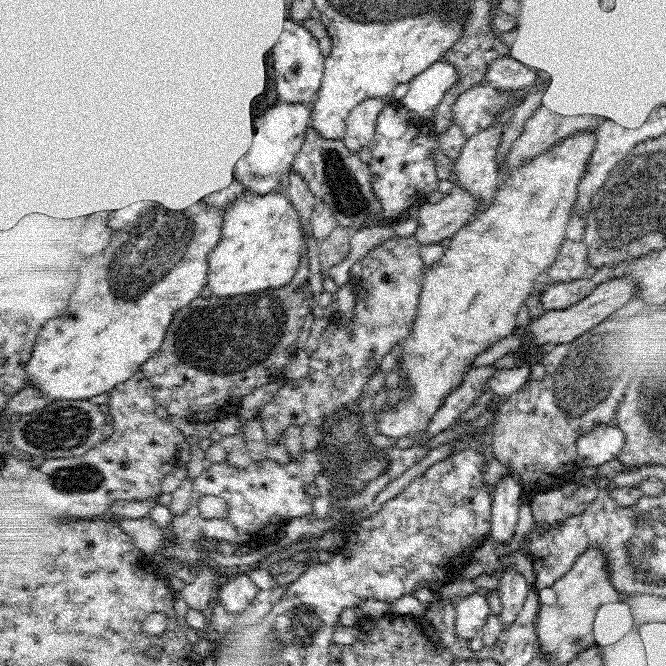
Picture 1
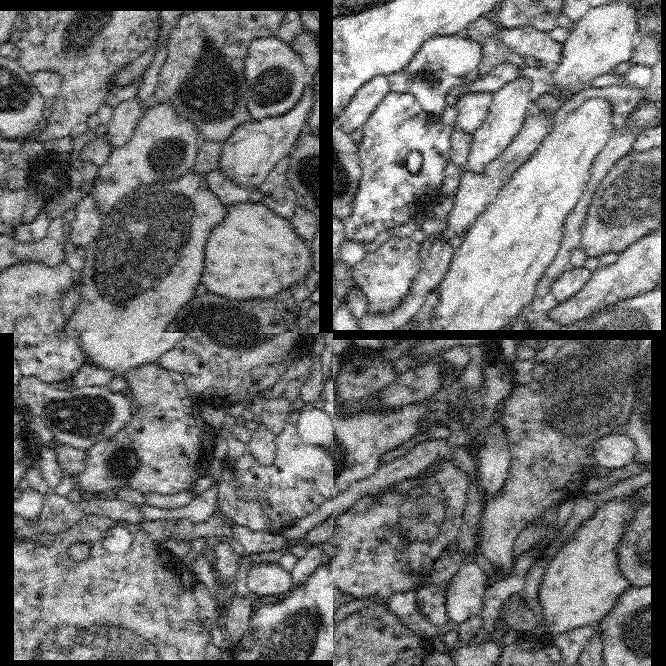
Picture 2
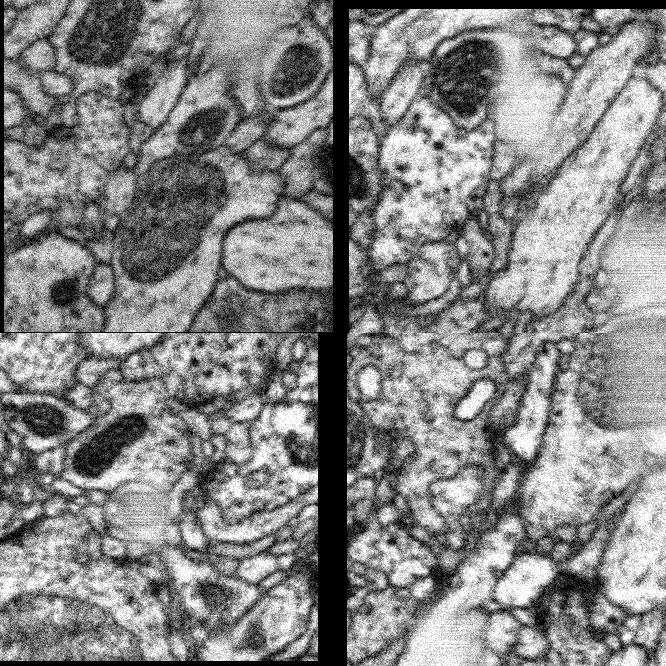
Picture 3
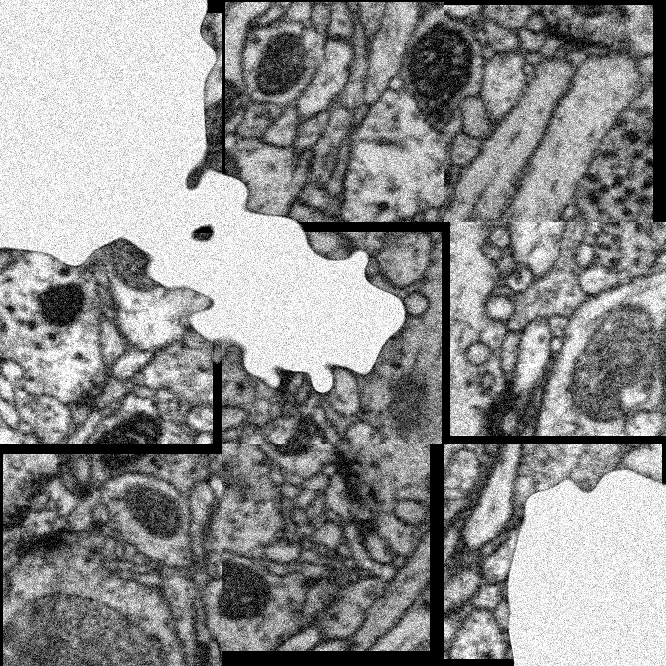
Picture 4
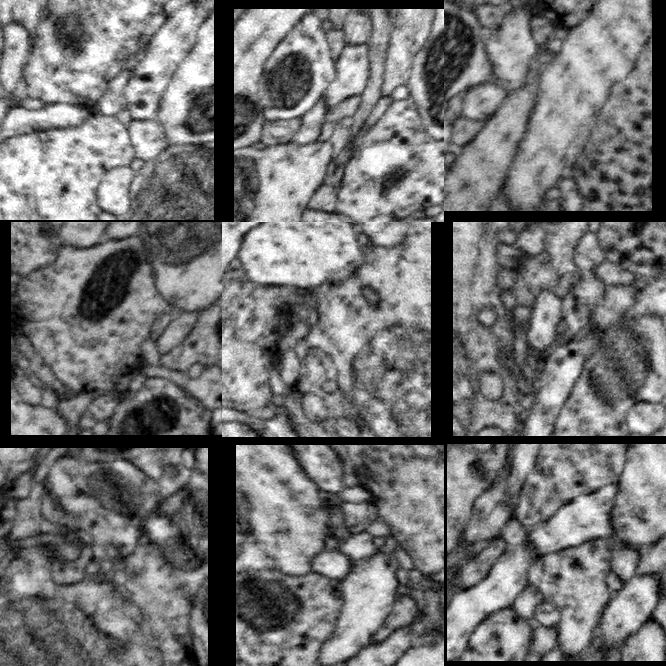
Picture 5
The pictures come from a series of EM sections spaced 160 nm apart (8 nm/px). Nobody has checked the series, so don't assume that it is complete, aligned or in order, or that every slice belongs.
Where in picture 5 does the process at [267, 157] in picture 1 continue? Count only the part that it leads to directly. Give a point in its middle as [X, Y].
[352, 73]

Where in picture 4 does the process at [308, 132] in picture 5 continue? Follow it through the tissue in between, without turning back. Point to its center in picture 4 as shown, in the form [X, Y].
[283, 133]

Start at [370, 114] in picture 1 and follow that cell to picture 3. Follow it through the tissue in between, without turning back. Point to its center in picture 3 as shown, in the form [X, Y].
[405, 89]

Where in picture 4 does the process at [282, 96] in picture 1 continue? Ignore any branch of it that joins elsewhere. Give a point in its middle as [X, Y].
[280, 60]

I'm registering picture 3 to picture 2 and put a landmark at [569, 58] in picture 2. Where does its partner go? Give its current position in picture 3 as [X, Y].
[604, 63]

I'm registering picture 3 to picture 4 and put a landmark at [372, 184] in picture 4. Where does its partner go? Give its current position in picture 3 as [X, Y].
[400, 195]

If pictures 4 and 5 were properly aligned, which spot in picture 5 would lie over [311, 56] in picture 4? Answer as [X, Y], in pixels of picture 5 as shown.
[322, 78]

